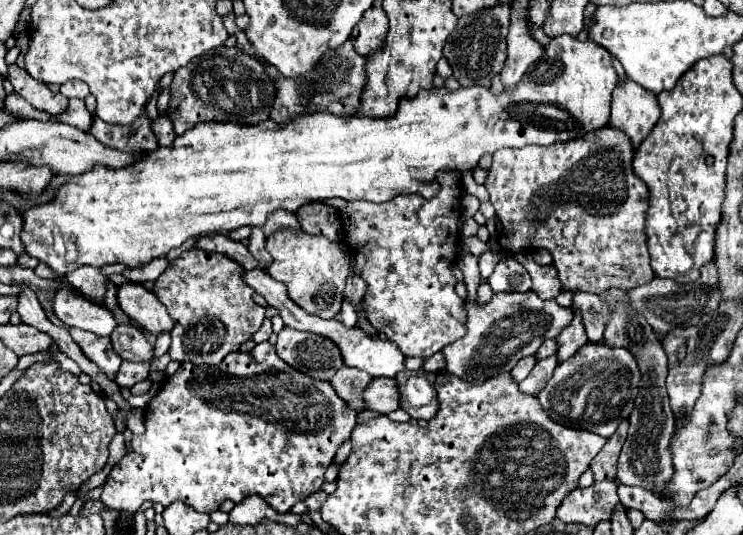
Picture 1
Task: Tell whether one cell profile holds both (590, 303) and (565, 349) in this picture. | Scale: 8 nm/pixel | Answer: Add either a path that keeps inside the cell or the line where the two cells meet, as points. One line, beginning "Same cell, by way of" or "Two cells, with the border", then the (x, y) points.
Two cells, with the border (577, 314), (581, 315), (582, 323), (585, 327), (585, 332), (588, 338), (588, 343)

